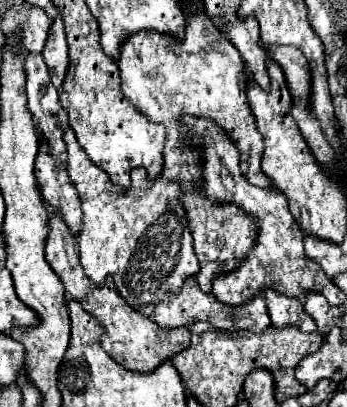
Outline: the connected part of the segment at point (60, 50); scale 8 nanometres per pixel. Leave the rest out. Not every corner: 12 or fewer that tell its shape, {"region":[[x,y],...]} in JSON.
{"region":[[61,17],[51,25],[43,59],[59,89],[67,67],[67,39]]}

